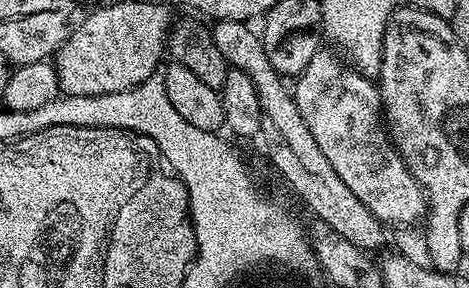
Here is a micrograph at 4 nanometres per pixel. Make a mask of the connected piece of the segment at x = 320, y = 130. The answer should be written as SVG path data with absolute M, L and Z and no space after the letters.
M328 49L320 50L314 61L310 61L304 72L294 79L296 104L310 133L314 133L314 141L318 141L318 149L322 149L326 161L334 165L334 173L338 173L338 177L346 181L346 189L350 189L350 193L354 193L354 197L358 197L358 201L362 201L362 205L366 205L366 209L370 209L370 213L374 213L374 217L378 217L381 223L419 224L426 215L424 191L418 185L418 181L414 181L410 169L406 169L402 157L396 151L396 146L388 138L379 86L369 76L345 62L339 54L336 56L331 53L336 54Z

